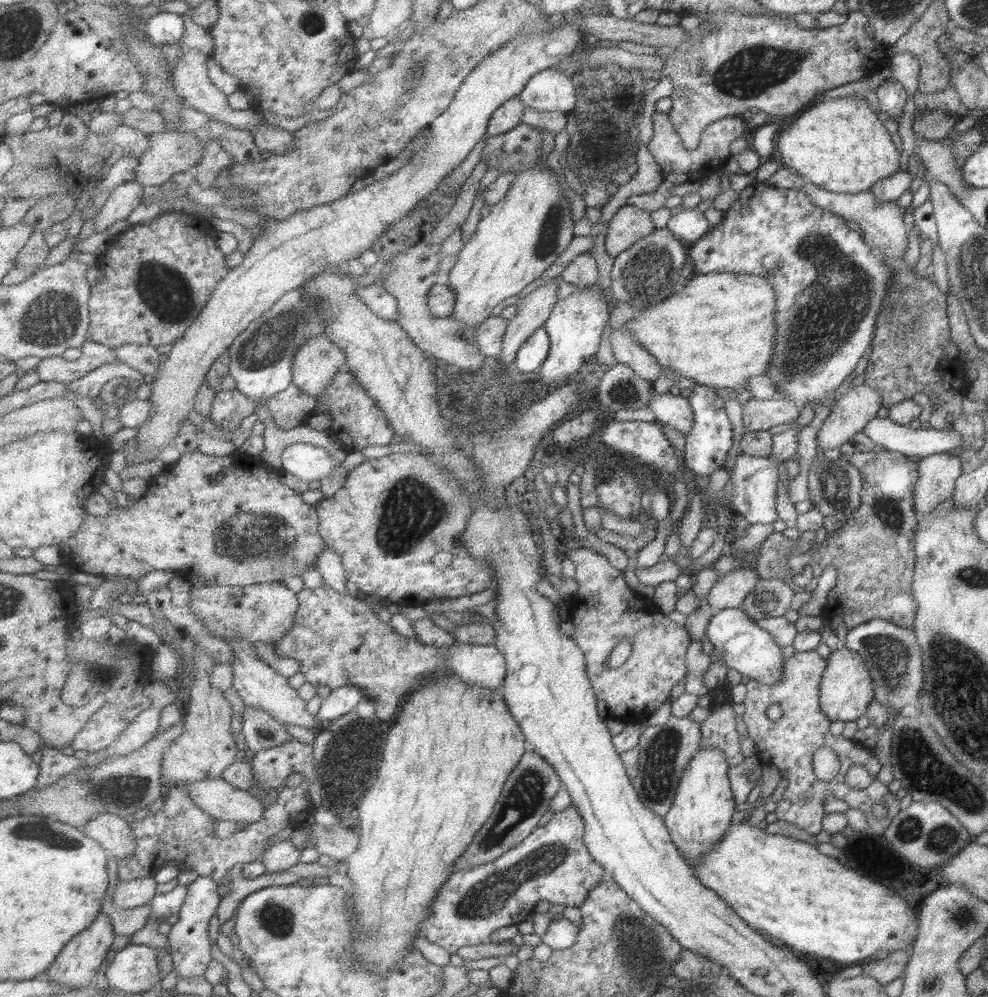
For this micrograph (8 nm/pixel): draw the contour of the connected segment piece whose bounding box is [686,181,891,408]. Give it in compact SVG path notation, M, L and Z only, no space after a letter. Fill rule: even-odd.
M754 181L737 192L737 199L723 211L721 222L686 251L695 274L747 273L761 276L773 285L773 296L777 298L773 354L764 374L775 383L780 398L791 399L799 408L808 403L815 408L817 401L839 387L867 354L875 316L881 308L885 288L889 288L889 262L871 244L870 236L850 230L845 223L839 216L813 204L802 189L777 188L764 181Z

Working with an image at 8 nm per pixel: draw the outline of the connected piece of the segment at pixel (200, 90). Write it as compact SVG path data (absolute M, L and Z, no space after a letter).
M183 42L179 43L183 47L183 56L179 58L179 62L177 62L177 66L174 68L172 80L178 96L184 99L186 106L205 113L216 121L239 129L253 130L255 126L263 122L263 116L257 114L255 110L235 110L235 108L232 108L227 94L223 94L217 86L213 86L213 82L209 78L209 66L207 66L208 55L195 50L195 48L187 48Z

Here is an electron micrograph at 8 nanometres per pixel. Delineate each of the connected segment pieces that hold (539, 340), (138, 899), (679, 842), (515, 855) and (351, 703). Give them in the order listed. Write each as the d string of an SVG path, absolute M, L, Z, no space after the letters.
M543 326L527 339L517 353L515 367L522 373L539 372L549 357L551 337Z
M153 876L141 877L129 882L123 882L119 877L119 884L115 888L113 901L117 908L130 909L149 904L157 894L157 880Z
M698 749L683 767L671 806L662 816L671 843L685 857L690 868L697 867L701 855L714 848L729 829L729 820L737 803L729 786L727 768L727 757L721 749Z
M570 804L559 813L553 814L544 827L537 827L532 834L523 840L516 848L485 865L479 865L471 870L455 871L447 884L439 891L433 900L429 913L431 916L421 922L419 932L422 932L431 942L443 946L447 952L456 954L459 948L471 944L491 944L491 934L501 926L517 925L529 920L535 906L543 900L551 904L581 907L588 898L588 892L597 887L606 873L601 864L597 864L588 852L584 842L585 819L575 804Z
M345 685L342 688L335 689L327 699L323 700L322 706L317 714L326 724L339 724L346 717L350 716L351 712L356 710L363 697L362 688Z

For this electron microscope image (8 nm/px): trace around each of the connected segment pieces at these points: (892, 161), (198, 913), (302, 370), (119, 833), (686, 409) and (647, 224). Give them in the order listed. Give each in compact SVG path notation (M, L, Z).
M857 95L837 99L824 97L796 120L789 120L776 138L776 153L781 157L782 167L791 168L805 181L834 193L863 192L877 180L887 178L899 169L900 154L891 142L891 135L886 132L876 113L867 108L863 96Z
M200 876L188 886L189 892L185 898L177 924L172 925L172 930L167 936L172 955L173 970L178 980L193 978L205 974L211 956L211 940L209 940L209 920L218 914L220 902L223 900L219 894L220 888L217 881L211 876Z
M313 336L295 355L294 383L303 392L319 397L347 365L347 353L339 345L327 336Z
M117 812L99 813L83 827L86 836L91 836L119 861L133 853L136 847L135 830Z
M669 391L658 395L653 392L646 406L653 412L659 426L669 425L681 431L683 436L687 435L693 425L693 410L687 395L673 395Z
M627 204L619 208L608 223L604 248L611 257L617 256L654 229L649 213Z

